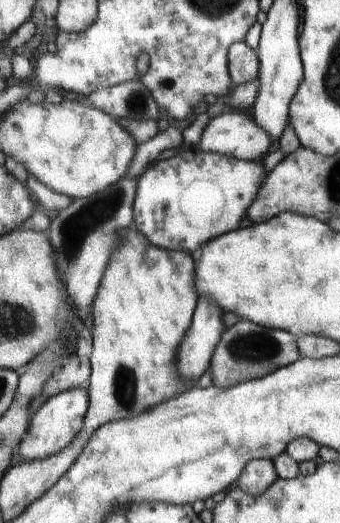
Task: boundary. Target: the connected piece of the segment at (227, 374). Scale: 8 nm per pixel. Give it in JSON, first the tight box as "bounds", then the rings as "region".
{"bounds":[211,320,301,387],"region":[[[240,320],[226,328],[216,347],[212,359],[211,375],[213,383],[219,387],[233,387],[249,379],[261,379],[281,367],[286,367],[301,358],[297,349],[297,337],[286,330],[269,329],[251,321]]]}

